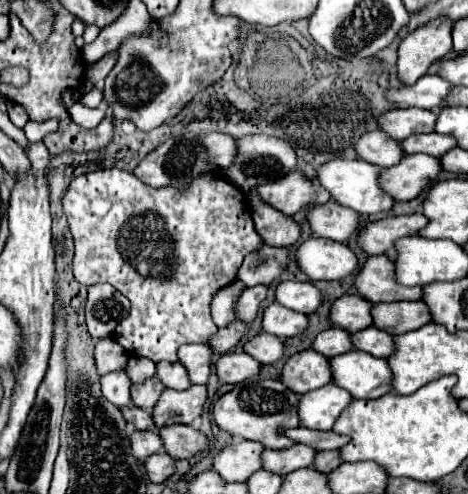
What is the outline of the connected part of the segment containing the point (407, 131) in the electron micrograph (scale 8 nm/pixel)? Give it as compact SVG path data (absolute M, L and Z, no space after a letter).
M394 108L376 118L376 124L394 140L404 140L412 134L432 132L436 122L436 112L422 108Z

